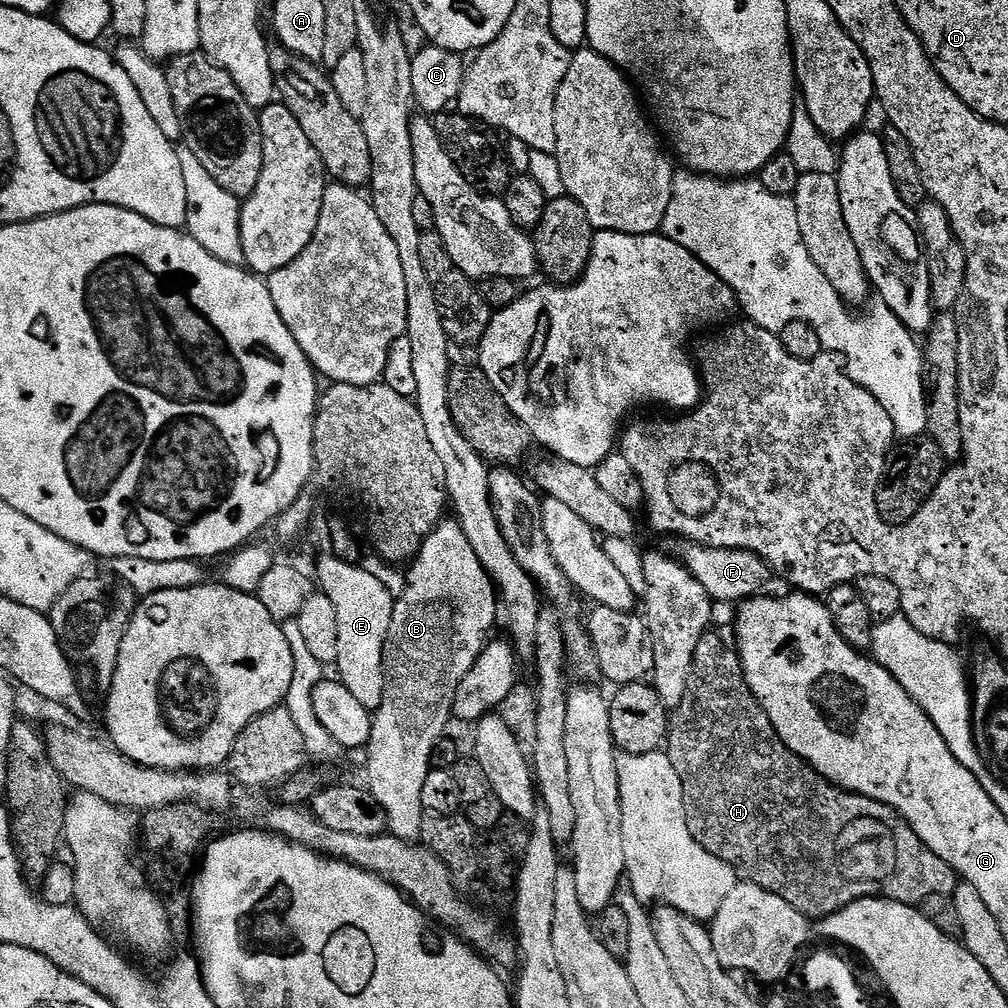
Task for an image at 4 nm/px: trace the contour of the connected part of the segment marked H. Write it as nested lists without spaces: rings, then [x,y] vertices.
[[[706,634],[702,637],[698,642],[698,650],[694,650],[692,673],[688,675],[686,692],[680,705],[671,713],[666,737],[668,757],[674,770],[678,770],[678,778],[682,778],[686,826],[690,826],[690,834],[694,834],[696,841],[707,852],[714,854],[714,858],[722,858],[722,862],[730,865],[741,881],[754,886],[762,886],[762,890],[770,890],[770,894],[778,894],[778,898],[782,898],[782,902],[790,902],[790,906],[794,906],[794,910],[798,910],[816,922],[845,908],[850,902],[861,900],[867,896],[881,896],[884,900],[893,900],[913,906],[919,906],[923,900],[930,898],[930,894],[951,896],[958,883],[956,871],[946,862],[942,862],[942,858],[938,858],[938,854],[934,854],[934,850],[927,848],[922,842],[922,838],[918,838],[918,834],[914,834],[911,826],[893,808],[877,800],[860,796],[857,792],[848,792],[845,788],[837,788],[826,777],[818,775],[801,756],[795,756],[781,742],[780,735],[776,733],[776,728],[770,722],[770,718],[752,697],[748,685],[744,683],[744,670],[740,667],[739,655],[729,645],[728,649],[718,637],[712,635]]]

